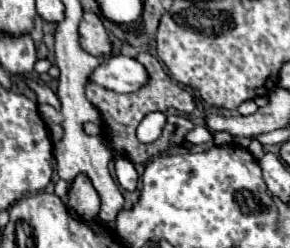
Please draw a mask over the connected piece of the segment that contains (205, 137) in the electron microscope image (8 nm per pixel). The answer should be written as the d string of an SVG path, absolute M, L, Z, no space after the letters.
M196 125L192 131L188 131L186 133L186 137L184 137L184 143L208 143L212 139L212 135L210 135L210 131L204 127L204 125Z

